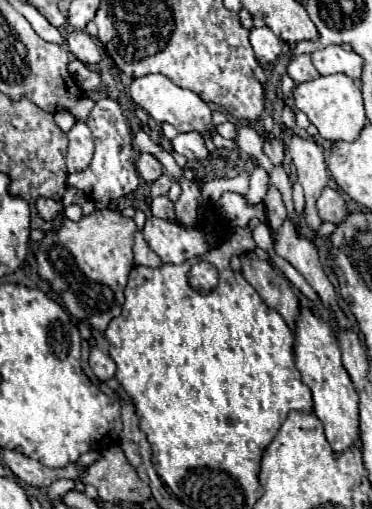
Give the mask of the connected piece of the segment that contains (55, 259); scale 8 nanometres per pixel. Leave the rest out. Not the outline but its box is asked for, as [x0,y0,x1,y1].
[36,209,136,331]

